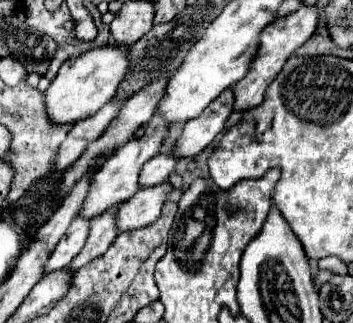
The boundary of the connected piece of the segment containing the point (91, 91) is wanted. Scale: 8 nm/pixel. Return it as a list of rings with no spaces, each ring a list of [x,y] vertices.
[[[102,46],[94,48],[78,58],[70,58],[62,64],[58,76],[44,92],[44,110],[54,124],[76,124],[98,112],[108,100],[114,98],[118,84],[124,80],[128,70],[128,48],[124,46]]]

